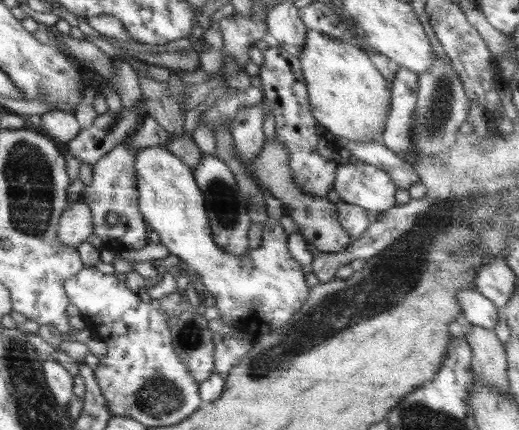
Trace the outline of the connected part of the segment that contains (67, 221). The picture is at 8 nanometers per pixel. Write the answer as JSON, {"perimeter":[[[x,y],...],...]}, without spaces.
{"perimeter":[[[81,199],[64,211],[58,225],[58,238],[61,243],[77,247],[87,242],[94,233],[93,216],[90,207]]]}

